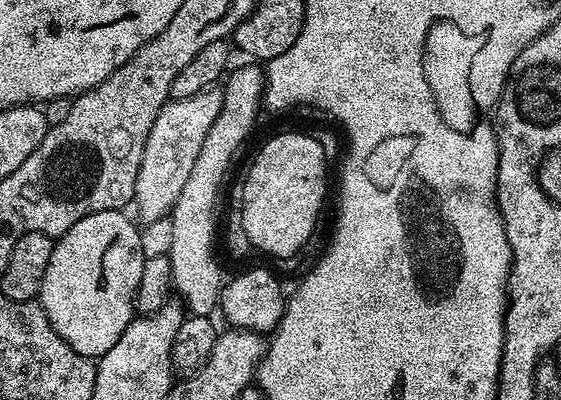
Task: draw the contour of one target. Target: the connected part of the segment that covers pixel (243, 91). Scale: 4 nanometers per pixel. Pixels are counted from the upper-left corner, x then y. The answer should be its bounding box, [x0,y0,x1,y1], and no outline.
[169,62,266,316]

